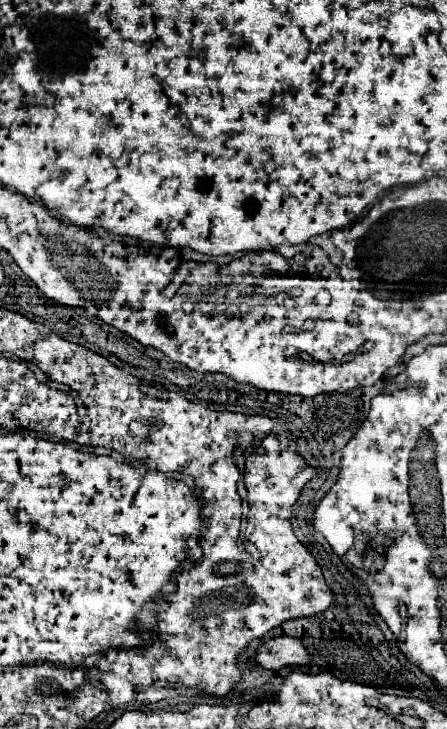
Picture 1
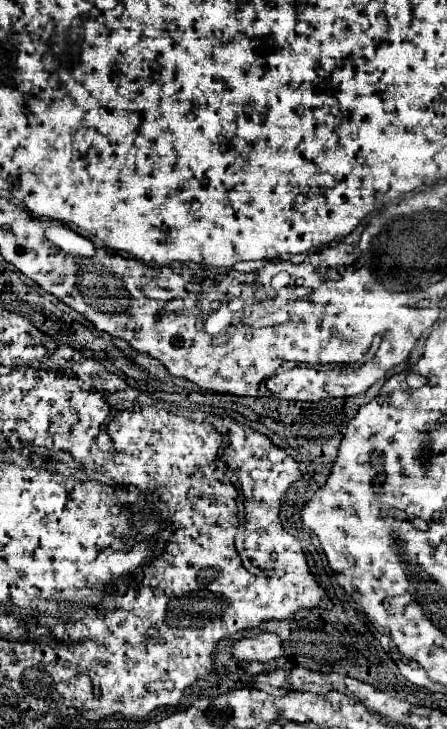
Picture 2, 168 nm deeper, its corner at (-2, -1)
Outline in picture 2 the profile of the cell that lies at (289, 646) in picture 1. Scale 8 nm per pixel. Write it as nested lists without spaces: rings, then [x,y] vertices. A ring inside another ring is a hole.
[[[257,633],[257,635],[247,635],[235,641],[231,645],[231,655],[239,661],[267,663],[283,655],[283,645],[275,633]]]

